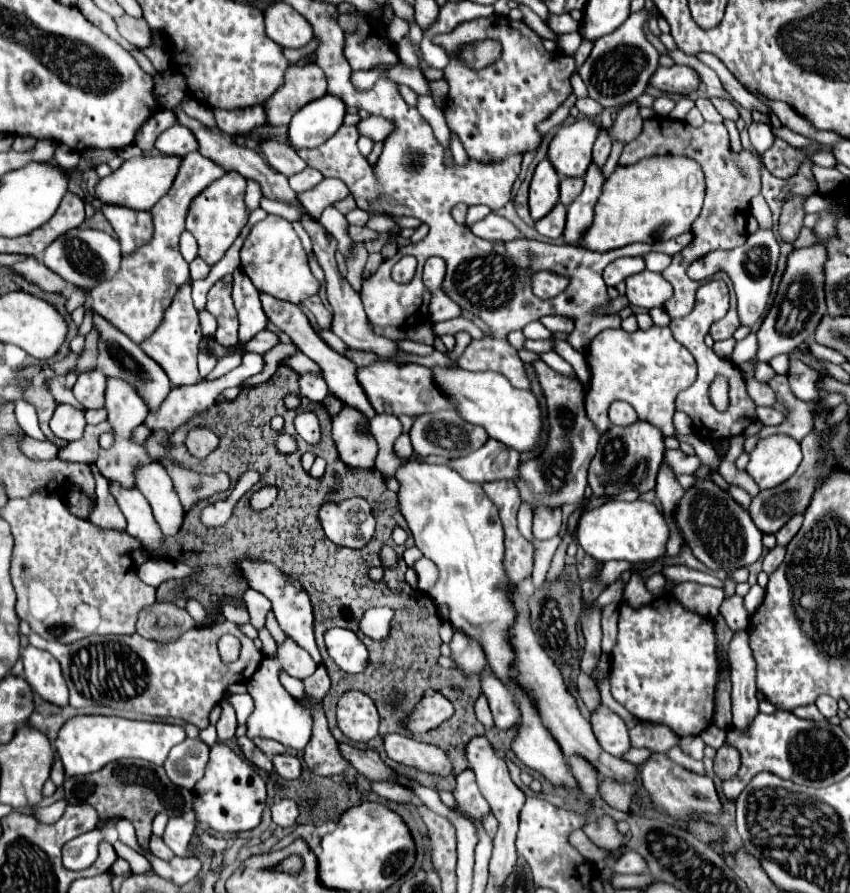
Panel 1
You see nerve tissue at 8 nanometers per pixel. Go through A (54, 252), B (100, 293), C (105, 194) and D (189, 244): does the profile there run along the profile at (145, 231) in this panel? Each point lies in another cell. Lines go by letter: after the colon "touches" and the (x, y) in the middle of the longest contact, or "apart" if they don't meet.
A: touches (119, 246)
B: touches (146, 242)
C: touches (126, 207)
D: apart

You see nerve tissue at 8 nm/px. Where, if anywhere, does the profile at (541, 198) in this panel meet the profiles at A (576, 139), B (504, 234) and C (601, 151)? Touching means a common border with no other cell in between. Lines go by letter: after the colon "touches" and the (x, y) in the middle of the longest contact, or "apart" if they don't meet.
A: touches (554, 167)
B: apart
C: apart

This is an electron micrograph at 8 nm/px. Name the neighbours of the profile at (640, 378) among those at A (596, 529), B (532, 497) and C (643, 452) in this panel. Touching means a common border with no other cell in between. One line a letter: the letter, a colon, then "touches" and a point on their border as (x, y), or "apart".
A: apart
B: touches (587, 414)
C: touches (653, 424)

